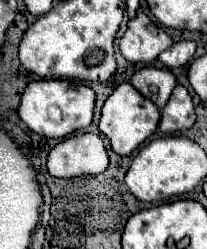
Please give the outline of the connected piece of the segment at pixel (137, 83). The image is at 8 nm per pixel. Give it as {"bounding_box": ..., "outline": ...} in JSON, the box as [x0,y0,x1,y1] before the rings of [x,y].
{"bounding_box":[131,67,177,109],"outline":[[[145,67],[139,69],[133,77],[131,77],[131,85],[145,95],[147,99],[151,99],[159,109],[165,107],[173,87],[177,85],[175,77],[171,71],[167,69],[157,69],[157,67]]]}

